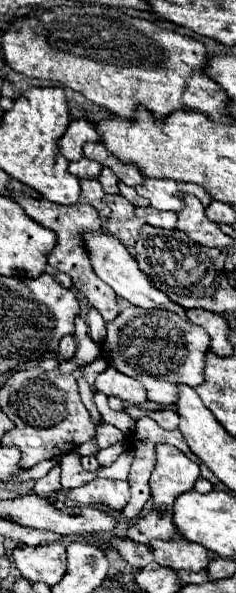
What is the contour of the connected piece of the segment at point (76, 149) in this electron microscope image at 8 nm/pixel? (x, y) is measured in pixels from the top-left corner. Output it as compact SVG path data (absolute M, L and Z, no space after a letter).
M76 119L68 125L66 135L62 135L62 139L58 141L58 149L68 161L78 161L84 157L82 149L90 141L100 141L100 135L96 133L94 125L90 123L90 119Z

